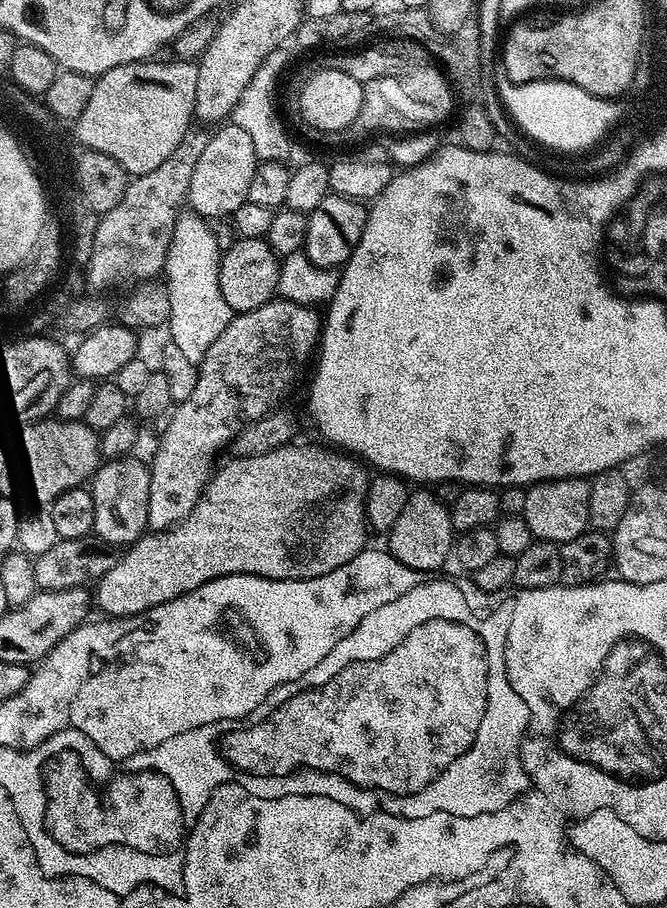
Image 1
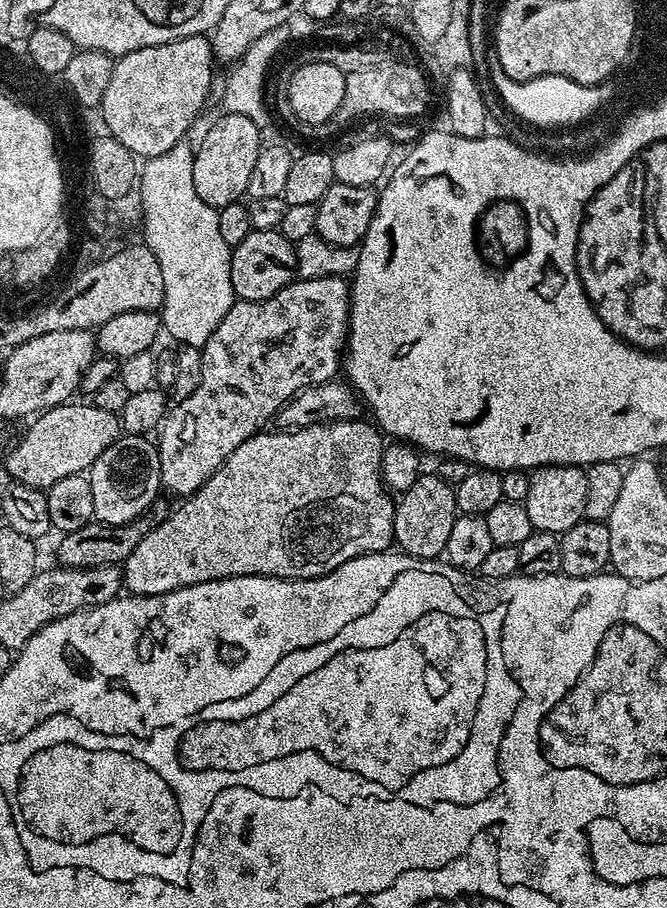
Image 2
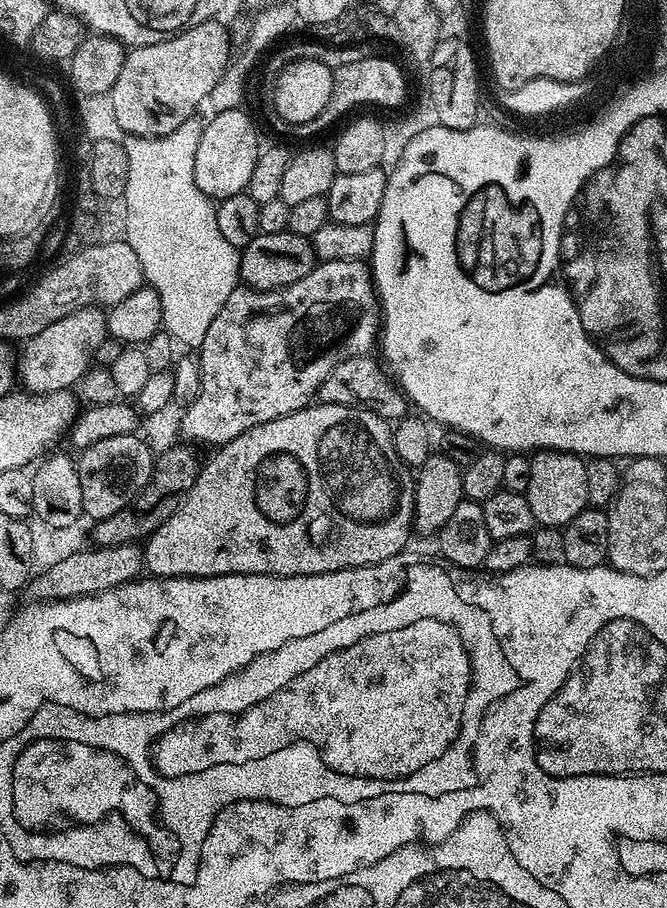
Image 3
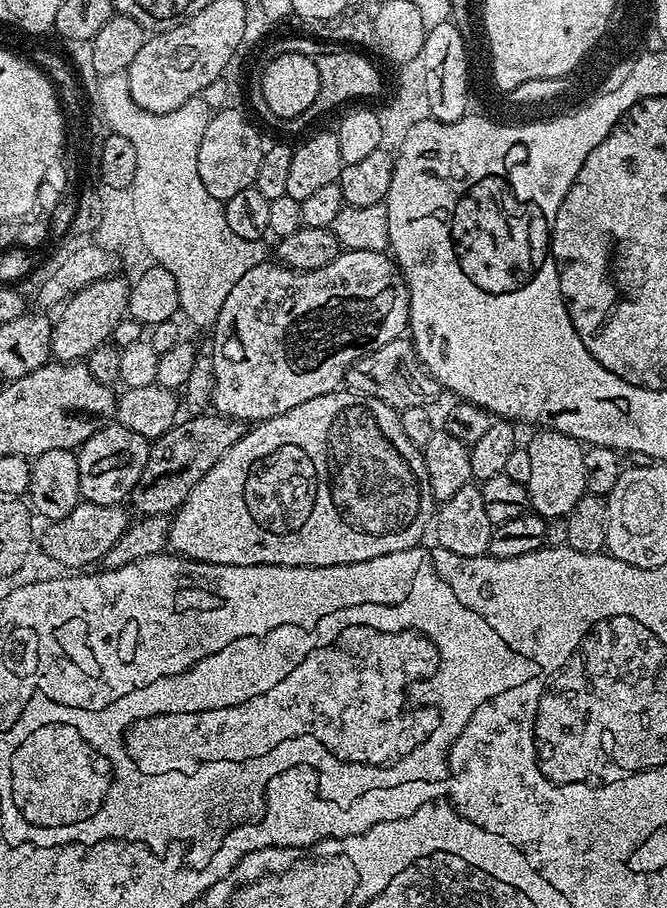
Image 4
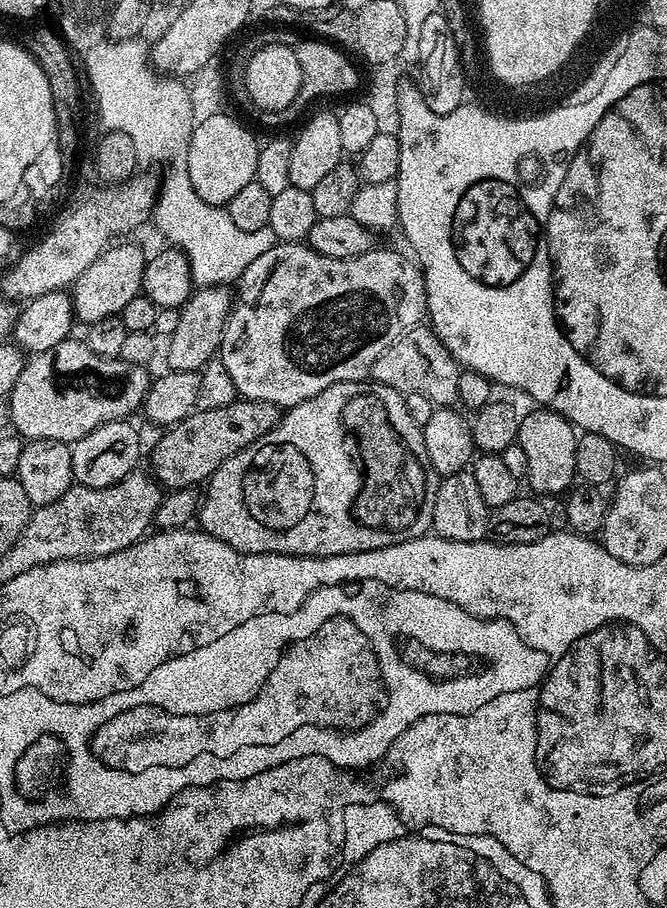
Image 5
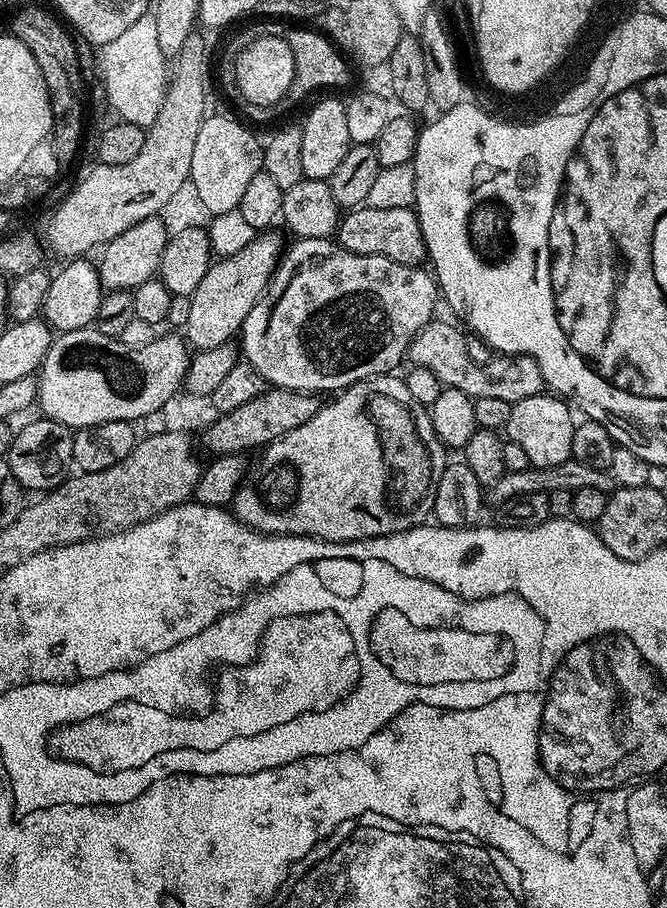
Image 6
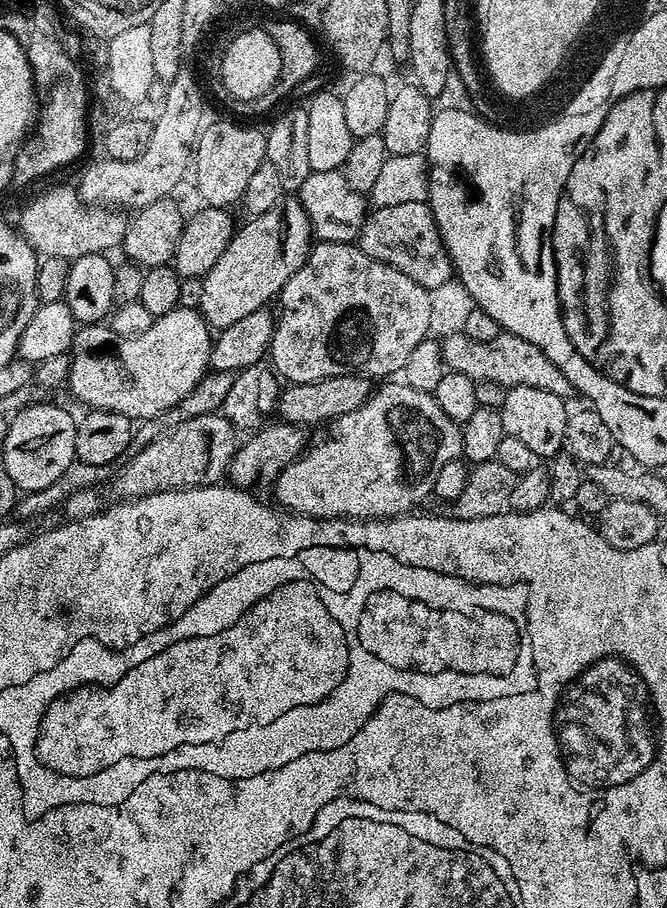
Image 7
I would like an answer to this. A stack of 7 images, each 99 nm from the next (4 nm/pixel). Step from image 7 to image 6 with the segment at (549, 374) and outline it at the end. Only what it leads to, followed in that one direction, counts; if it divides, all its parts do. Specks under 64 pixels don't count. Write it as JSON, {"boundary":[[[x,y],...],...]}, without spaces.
{"boundary":[[[433,318],[429,324],[422,326],[418,334],[410,342],[406,356],[418,368],[430,370],[434,378],[438,378],[446,388],[457,388],[462,394],[478,401],[482,398],[502,398],[502,402],[514,405],[522,398],[534,398],[545,391],[542,370],[532,356],[509,356],[494,354],[488,362],[476,363],[469,355],[467,342],[469,337],[456,329],[457,325],[450,321]]]}

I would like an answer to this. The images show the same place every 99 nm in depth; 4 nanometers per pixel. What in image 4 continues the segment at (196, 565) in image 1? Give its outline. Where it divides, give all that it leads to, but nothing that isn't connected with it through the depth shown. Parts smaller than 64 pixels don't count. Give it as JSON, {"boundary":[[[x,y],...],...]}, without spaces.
{"boundary":[[[337,390],[330,394],[322,394],[318,398],[310,398],[310,402],[302,402],[302,406],[294,406],[294,410],[286,410],[286,414],[278,414],[269,420],[259,421],[249,427],[244,437],[198,481],[198,486],[186,494],[186,502],[176,509],[168,525],[167,547],[173,553],[188,557],[189,560],[201,560],[207,564],[222,566],[294,566],[295,568],[325,568],[326,566],[342,566],[354,562],[366,562],[370,558],[382,558],[382,554],[394,554],[402,550],[410,550],[421,543],[424,531],[429,531],[434,520],[434,501],[430,490],[430,478],[426,474],[426,462],[421,449],[406,438],[402,430],[400,413],[395,408],[386,406],[378,398],[363,396],[361,392]]]}

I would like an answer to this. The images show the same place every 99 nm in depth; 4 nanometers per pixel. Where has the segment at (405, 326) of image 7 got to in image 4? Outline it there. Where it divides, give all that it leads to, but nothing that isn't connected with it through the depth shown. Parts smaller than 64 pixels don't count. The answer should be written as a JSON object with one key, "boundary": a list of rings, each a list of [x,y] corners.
{"boundary":[[[344,250],[338,258],[334,258],[334,262],[326,262],[326,266],[318,270],[305,272],[296,272],[279,262],[256,264],[250,270],[246,270],[246,274],[238,278],[238,282],[234,282],[234,290],[226,294],[226,302],[222,302],[222,310],[210,329],[210,335],[212,335],[210,355],[213,362],[211,407],[221,416],[245,422],[259,422],[274,418],[278,414],[286,414],[286,410],[294,410],[294,406],[302,406],[302,402],[310,402],[310,398],[318,398],[322,394],[337,391],[344,384],[344,375],[352,363],[362,358],[367,352],[378,350],[378,346],[386,346],[386,342],[401,339],[408,331],[408,293],[404,277],[400,269],[396,267],[395,259],[387,251]]]}

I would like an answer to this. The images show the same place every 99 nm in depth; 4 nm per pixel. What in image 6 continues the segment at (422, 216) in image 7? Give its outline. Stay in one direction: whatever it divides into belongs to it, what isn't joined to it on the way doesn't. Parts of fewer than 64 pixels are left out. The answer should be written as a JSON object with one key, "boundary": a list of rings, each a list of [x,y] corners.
{"boundary":[[[361,206],[345,211],[339,217],[334,236],[343,248],[354,254],[381,256],[382,258],[390,258],[394,262],[417,266],[423,265],[426,260],[420,223],[412,208],[378,210]]]}

